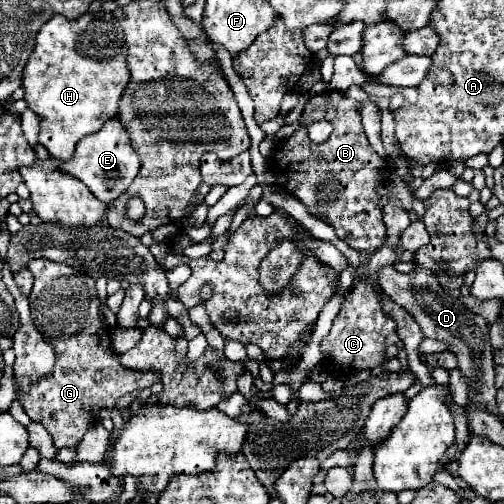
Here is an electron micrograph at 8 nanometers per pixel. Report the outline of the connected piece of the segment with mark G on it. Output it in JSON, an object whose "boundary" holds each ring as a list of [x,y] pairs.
{"boundary":[[[33,258],[27,268],[35,276],[29,296],[31,316],[35,318],[35,328],[55,352],[55,368],[49,376],[33,382],[31,390],[17,396],[17,400],[33,422],[45,426],[55,448],[75,448],[85,430],[99,420],[101,408],[113,408],[121,396],[153,386],[161,380],[161,374],[121,366],[119,354],[113,352],[109,330],[101,326],[101,302],[91,276],[47,258]]]}

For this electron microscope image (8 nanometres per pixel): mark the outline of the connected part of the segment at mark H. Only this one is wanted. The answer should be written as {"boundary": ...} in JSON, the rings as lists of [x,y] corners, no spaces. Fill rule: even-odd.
{"boundary":[[[87,12],[75,20],[67,20],[61,14],[55,14],[37,34],[35,50],[31,52],[25,72],[23,72],[23,88],[27,106],[39,116],[41,132],[39,142],[49,150],[53,158],[69,160],[73,158],[75,144],[87,136],[95,134],[107,118],[113,118],[119,110],[121,94],[131,80],[131,72],[127,68],[127,48],[125,34],[119,26],[113,12]]]}

